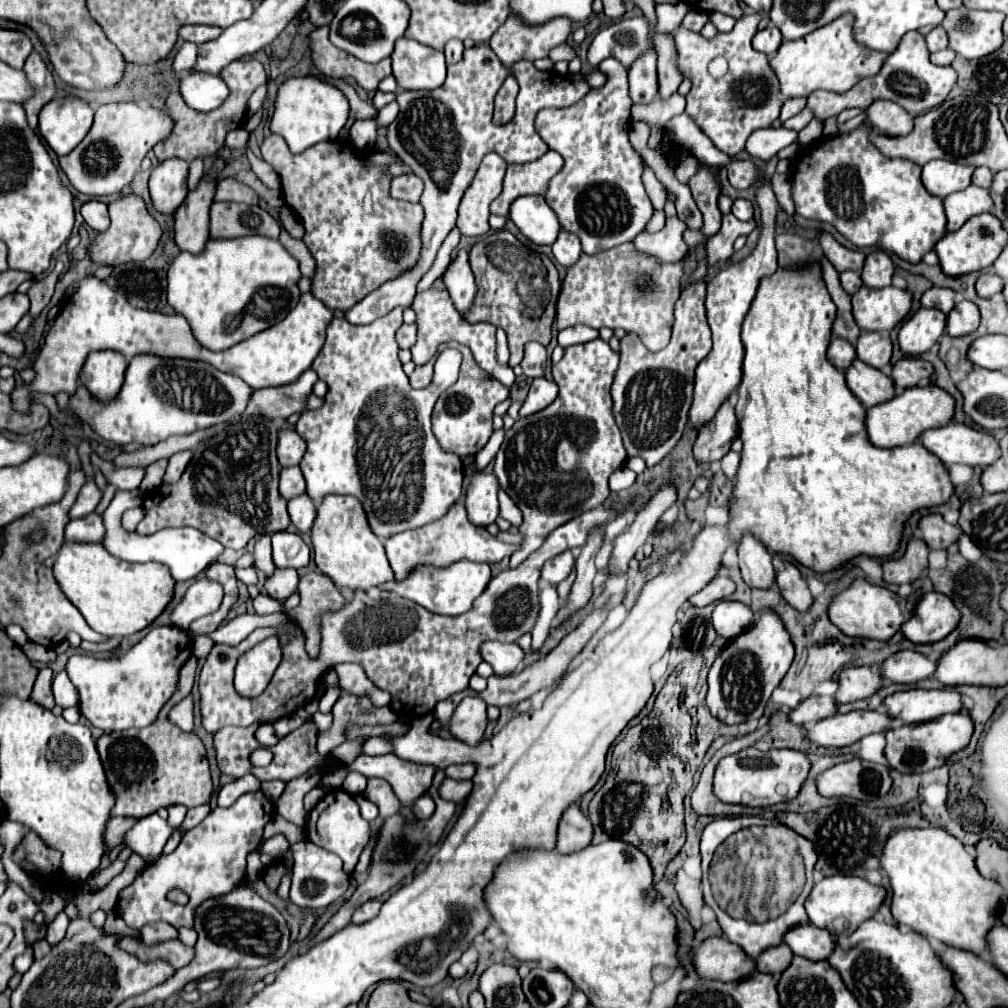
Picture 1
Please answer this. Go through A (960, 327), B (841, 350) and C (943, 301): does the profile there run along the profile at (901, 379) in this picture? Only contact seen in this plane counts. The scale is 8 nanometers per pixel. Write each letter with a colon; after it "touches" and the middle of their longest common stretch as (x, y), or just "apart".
A: apart
B: apart
C: apart

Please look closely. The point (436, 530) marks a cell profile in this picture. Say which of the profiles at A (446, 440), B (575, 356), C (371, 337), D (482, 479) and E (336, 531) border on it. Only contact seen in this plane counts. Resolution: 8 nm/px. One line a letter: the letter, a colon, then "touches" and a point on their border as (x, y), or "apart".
A: apart
B: touches (513, 551)
C: touches (422, 524)
D: touches (469, 519)
E: touches (387, 559)

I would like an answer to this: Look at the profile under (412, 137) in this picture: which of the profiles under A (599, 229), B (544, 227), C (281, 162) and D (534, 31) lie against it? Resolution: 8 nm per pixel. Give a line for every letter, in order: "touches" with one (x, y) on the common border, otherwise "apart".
A: touches (553, 107)
B: apart
C: touches (402, 274)
D: touches (501, 61)

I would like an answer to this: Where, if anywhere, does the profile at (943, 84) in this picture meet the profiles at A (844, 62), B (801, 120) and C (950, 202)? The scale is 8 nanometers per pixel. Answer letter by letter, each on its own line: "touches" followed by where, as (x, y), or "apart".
A: touches (853, 85)
B: touches (811, 110)
C: apart

